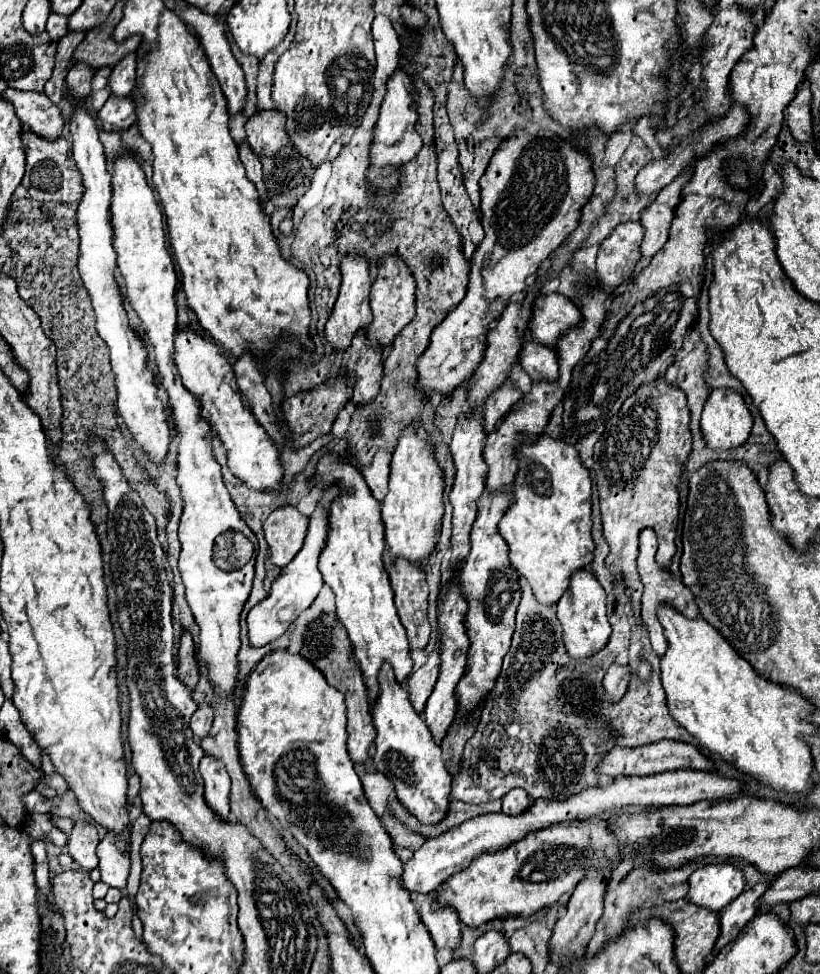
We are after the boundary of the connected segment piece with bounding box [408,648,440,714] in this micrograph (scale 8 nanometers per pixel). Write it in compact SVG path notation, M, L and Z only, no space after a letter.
M434 648L428 654L426 664L416 668L408 678L408 694L410 694L412 706L416 708L418 714L422 714L424 704L426 704L428 696L432 694L432 688L434 688L434 682L438 680L438 674L440 674L440 650Z

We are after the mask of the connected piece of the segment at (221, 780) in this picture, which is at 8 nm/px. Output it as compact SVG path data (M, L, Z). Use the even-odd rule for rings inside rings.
M204 756L200 762L200 774L204 778L206 804L214 810L214 814L218 814L224 822L228 822L230 778L224 764L212 756Z

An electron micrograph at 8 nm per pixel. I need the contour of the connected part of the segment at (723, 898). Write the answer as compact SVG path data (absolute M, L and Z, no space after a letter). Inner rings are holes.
M710 864L688 880L686 900L710 912L722 912L744 890L742 870L732 864Z

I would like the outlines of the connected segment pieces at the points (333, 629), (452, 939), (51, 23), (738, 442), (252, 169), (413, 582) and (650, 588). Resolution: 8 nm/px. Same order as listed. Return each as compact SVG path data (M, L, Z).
M326 612L322 614L320 620L312 622L306 636L304 636L304 644L300 654L304 658L308 658L316 668L320 668L320 672L326 676L328 684L334 686L336 690L344 692L346 696L346 708L348 708L348 754L352 758L352 762L356 764L364 764L368 760L368 750L370 744L376 738L376 728L372 724L372 716L370 716L370 702L368 702L368 692L366 686L362 682L362 672L354 660L354 656L350 654L350 640L346 630L336 622L334 612Z
M436 892L432 894L412 894L412 898L420 904L422 924L428 928L434 944L438 948L452 948L460 944L460 926L456 920L456 910L450 906L436 906Z
M50 14L48 17L48 24L46 24L46 32L52 36L52 40L54 42L58 42L68 30L66 30L66 22L68 22L68 18L66 16L62 16L62 14Z
M712 390L700 418L704 442L718 452L742 446L752 428L752 416L734 390Z
M246 142L238 144L238 152L240 152L240 160L246 166L248 178L254 182L254 186L258 190L262 206L266 206L268 204L268 196L266 196L266 186L264 186L264 180L262 180L262 164L260 164L260 160L256 158L256 154L250 150L250 146Z
M402 558L396 562L386 562L386 570L394 588L398 616L408 634L410 652L424 650L430 640L426 574L416 564Z
M644 530L640 534L640 554L638 554L638 572L640 572L640 578L644 582L644 596L642 596L642 622L648 630L648 636L650 636L650 644L652 644L652 650L656 652L656 656L662 656L666 650L668 650L668 642L664 638L664 632L662 632L662 624L658 622L658 608L660 606L670 606L674 610L678 610L680 614L688 616L688 618L700 618L700 610L698 610L698 604L694 602L694 594L690 594L690 590L684 586L682 580L676 580L670 572L666 572L664 568L660 568L654 560L656 556L656 534L652 530Z

